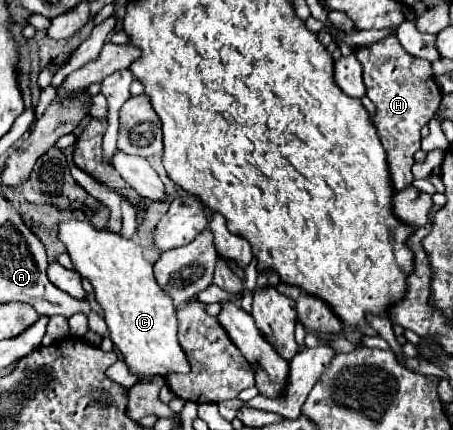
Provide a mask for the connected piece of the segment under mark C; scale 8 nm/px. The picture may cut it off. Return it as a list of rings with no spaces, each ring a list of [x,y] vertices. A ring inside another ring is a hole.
[[[88,221],[62,223],[60,241],[76,271],[92,283],[96,301],[104,311],[108,337],[122,353],[130,373],[134,373],[138,381],[152,381],[168,373],[190,371],[188,357],[176,339],[176,309],[172,299],[158,287],[152,263],[144,259],[142,247],[118,233],[94,229]]]

